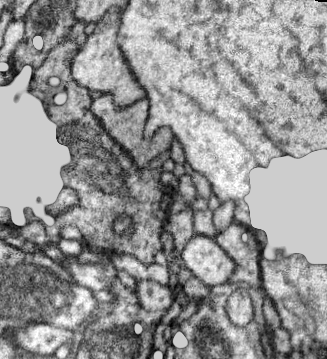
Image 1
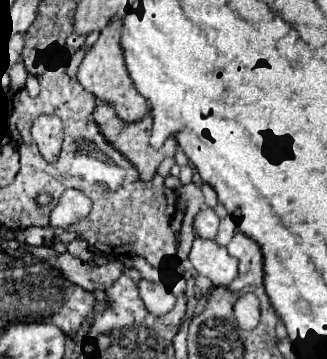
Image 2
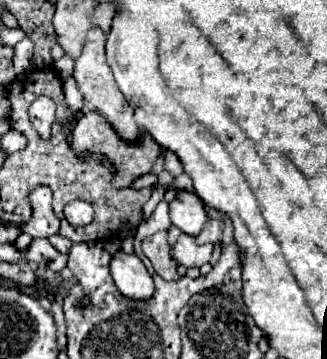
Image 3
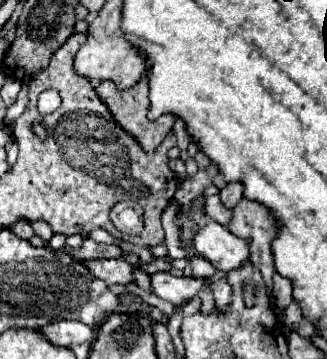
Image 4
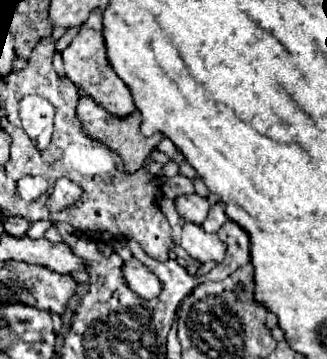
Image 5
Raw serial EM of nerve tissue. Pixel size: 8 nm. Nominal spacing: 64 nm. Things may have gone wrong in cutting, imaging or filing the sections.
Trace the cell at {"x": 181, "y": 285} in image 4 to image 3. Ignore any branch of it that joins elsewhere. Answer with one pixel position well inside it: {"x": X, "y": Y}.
{"x": 130, "y": 277}

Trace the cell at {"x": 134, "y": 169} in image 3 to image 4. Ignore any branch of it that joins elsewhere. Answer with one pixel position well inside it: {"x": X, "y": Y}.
{"x": 130, "y": 107}

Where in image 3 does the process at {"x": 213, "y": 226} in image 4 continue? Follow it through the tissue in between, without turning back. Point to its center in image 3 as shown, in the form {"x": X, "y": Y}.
{"x": 187, "y": 253}

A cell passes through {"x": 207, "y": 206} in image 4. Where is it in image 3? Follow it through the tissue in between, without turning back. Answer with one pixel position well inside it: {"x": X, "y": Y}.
{"x": 188, "y": 212}

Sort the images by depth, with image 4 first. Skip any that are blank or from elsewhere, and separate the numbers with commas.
4, 1, 2, 5, 3

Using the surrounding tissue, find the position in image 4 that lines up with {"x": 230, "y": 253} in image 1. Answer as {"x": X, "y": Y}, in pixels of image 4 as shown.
{"x": 237, "y": 239}

